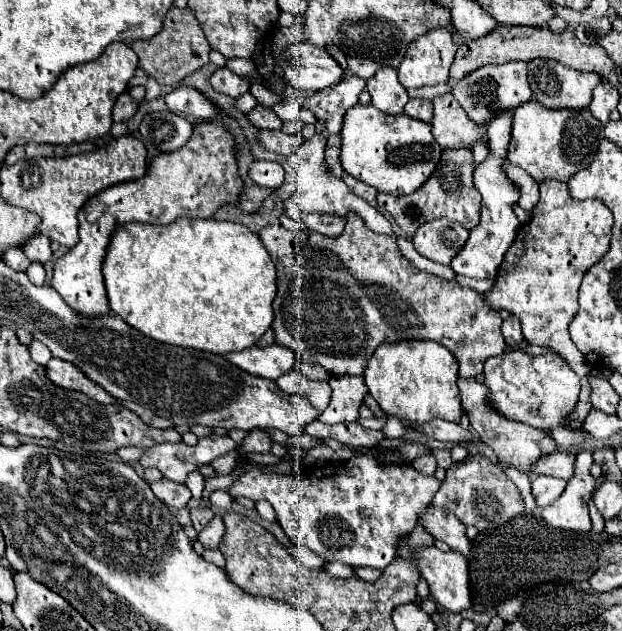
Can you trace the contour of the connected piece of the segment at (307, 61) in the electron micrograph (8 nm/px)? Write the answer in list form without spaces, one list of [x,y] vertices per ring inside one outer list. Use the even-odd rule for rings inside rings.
[[[296,42],[290,46],[282,62],[278,60],[278,66],[292,86],[306,92],[318,92],[344,80],[344,70],[340,64],[324,48],[312,46],[310,42]],[[298,50],[304,50],[300,60]]]

